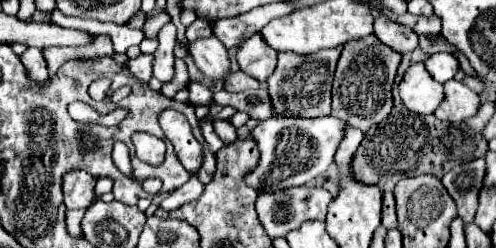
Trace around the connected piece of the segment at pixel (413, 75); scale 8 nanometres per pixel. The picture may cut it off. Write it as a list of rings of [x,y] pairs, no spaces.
[[[422,62],[410,64],[400,82],[400,98],[416,114],[432,114],[444,98],[444,88],[424,68]]]

